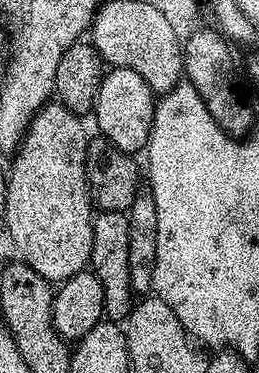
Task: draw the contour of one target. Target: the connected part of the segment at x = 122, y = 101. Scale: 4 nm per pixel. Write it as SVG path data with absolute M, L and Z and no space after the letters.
M113 68L101 79L101 87L97 93L97 126L100 137L119 148L124 154L136 155L136 150L144 151L149 145L149 133L153 127L153 107L155 95L153 90L131 68Z

